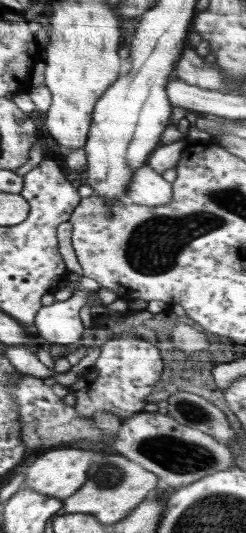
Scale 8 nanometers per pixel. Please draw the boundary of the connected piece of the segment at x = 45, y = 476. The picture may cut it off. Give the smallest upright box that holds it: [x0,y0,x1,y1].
[23,448,98,500]

